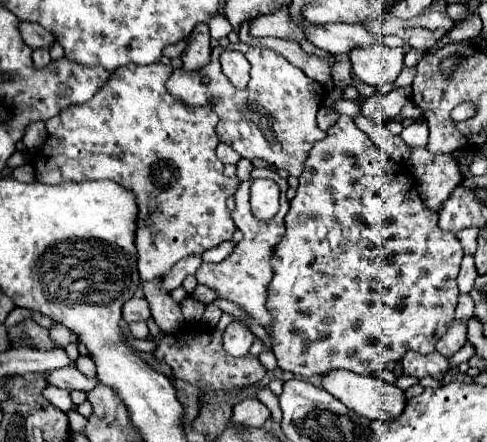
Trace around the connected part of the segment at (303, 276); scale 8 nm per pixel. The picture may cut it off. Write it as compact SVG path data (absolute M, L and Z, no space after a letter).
M340 116L338 122L326 132L328 136L314 144L310 156L304 162L304 170L300 174L300 186L296 188L296 196L290 202L290 210L284 218L286 234L274 250L270 260L274 278L268 286L268 302L266 308L272 316L270 334L272 334L272 352L276 356L278 368L288 370L300 376L314 376L326 374L332 370L350 370L356 374L370 374L380 372L390 362L400 362L408 350L430 354L436 350L438 338L444 334L446 326L454 320L454 310L458 304L458 286L456 276L460 272L462 262L462 246L452 232L444 232L438 228L438 214L430 214L422 200L418 198L418 184L410 170L404 164L396 164L384 150L380 150L372 140L348 118Z

